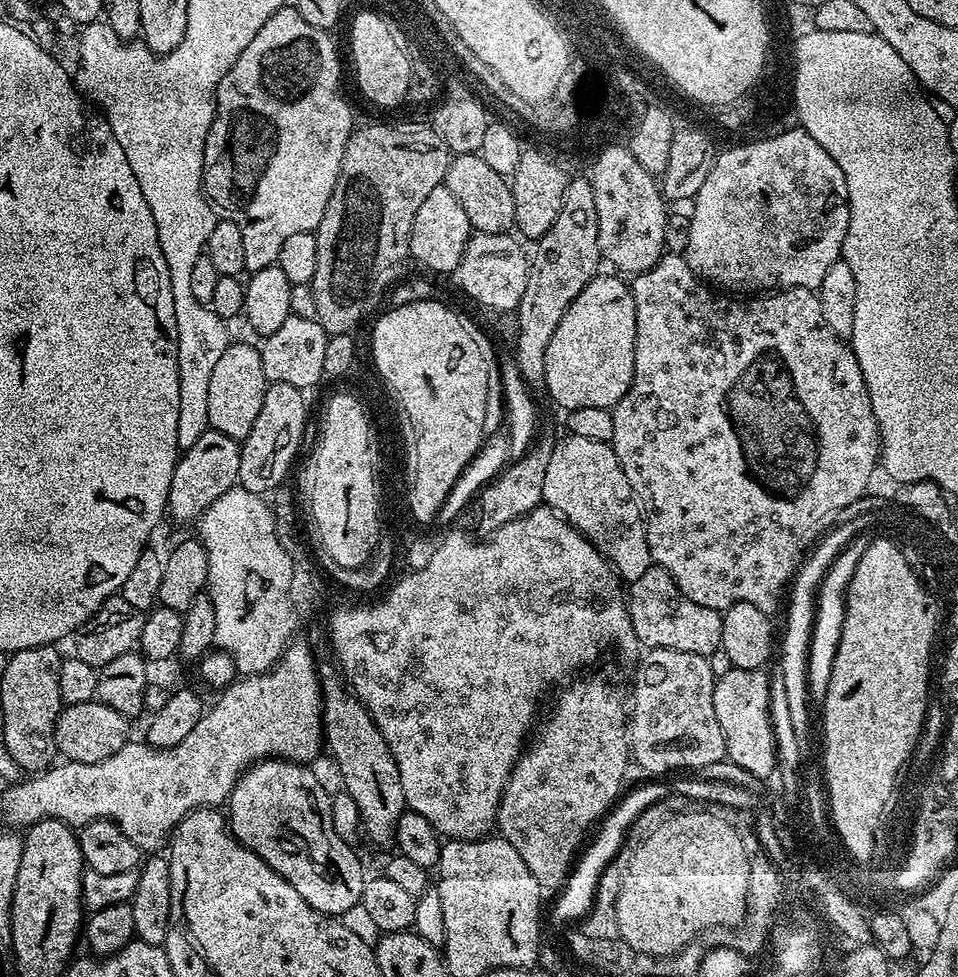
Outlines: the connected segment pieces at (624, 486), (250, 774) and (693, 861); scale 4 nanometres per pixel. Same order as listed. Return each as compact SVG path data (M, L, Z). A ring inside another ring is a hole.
M565 435L557 439L552 447L550 463L546 465L546 482L542 482L543 503L560 513L569 524L573 524L594 547L607 558L608 563L616 570L621 581L631 582L642 578L648 568L653 567L650 546L646 542L644 529L644 514L640 503L630 490L630 482L626 482L626 474L622 474L622 466L614 454L611 443L592 441L590 438L580 438Z
M262 760L253 764L240 776L239 782L229 794L226 801L228 827L235 834L237 842L246 846L270 870L277 872L314 910L324 912L328 916L343 917L350 906L361 903L364 894L366 873L356 857L357 849L353 845L342 842L338 834L334 834L334 822L330 822L330 792L318 778L314 778L311 767L296 764L293 760Z
M718 814L681 816L680 820L674 820L656 832L645 845L644 852L640 851L636 856L619 904L621 917L628 927L624 941L634 950L657 958L674 956L681 944L706 924L719 929L724 924L739 925L743 921L751 868L744 868L744 852L740 852L740 840L732 836L732 828L726 832L722 830Z

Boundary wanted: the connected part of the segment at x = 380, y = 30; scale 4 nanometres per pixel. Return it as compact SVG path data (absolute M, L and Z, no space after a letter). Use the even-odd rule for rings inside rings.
M376 10L360 12L352 20L352 64L356 67L356 84L368 100L380 108L404 104L410 86L410 62L398 50L383 17Z

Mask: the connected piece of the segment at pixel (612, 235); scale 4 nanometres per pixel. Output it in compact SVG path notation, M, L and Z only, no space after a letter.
M627 146L621 148L599 149L598 166L590 169L590 179L594 190L594 207L598 210L598 246L600 255L605 261L613 264L615 271L620 274L635 274L650 270L665 255L664 227L670 211L657 177L651 176L643 168L642 160L634 158L632 150Z

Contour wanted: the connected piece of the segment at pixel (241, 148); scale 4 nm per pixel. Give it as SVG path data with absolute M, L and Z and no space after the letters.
M295 7L279 8L258 30L258 34L254 34L254 40L250 42L250 46L242 50L234 66L230 66L230 70L216 87L215 116L204 148L202 187L208 205L212 207L216 217L234 222L242 230L242 246L246 257L244 266L249 273L257 272L276 263L278 250L282 250L282 242L286 242L290 234L316 231L317 226L322 222L322 214L330 202L330 194L336 185L342 166L342 154L346 150L349 136L354 131L354 123L352 124L352 112L348 109L343 94L340 93L340 60L336 57L336 44L328 36L331 35L325 29L310 26L310 22L306 22L306 18L302 18L302 14L298 14Z

